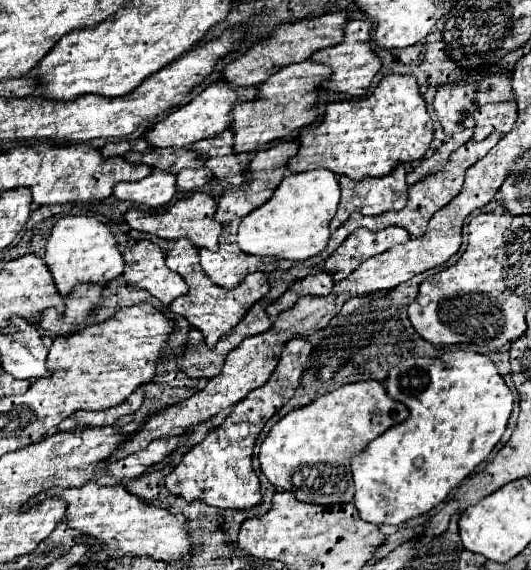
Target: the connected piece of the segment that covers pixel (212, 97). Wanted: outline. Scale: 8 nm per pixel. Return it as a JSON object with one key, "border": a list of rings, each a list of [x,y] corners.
{"border":[[[225,81],[213,83],[207,89],[203,89],[193,101],[179,107],[177,111],[171,111],[163,121],[159,121],[151,129],[147,129],[143,137],[153,149],[165,149],[165,147],[183,149],[183,147],[189,147],[193,141],[215,137],[217,133],[227,129],[229,123],[231,123],[229,111],[233,109],[233,105],[239,103],[239,101],[251,101],[251,99],[255,99],[255,95],[257,95],[257,87],[233,87]]]}

